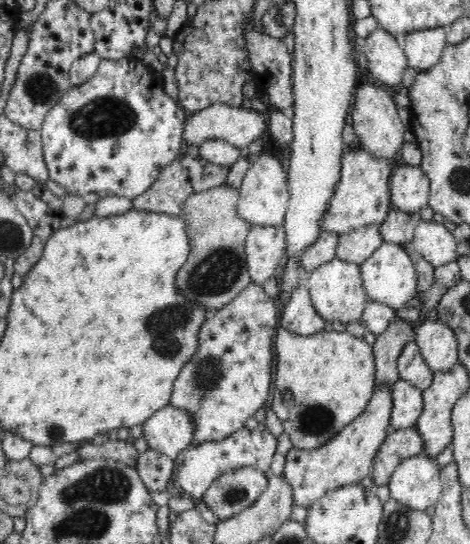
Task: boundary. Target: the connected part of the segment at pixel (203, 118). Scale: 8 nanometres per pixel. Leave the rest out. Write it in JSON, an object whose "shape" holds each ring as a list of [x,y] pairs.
{"shape":[[[214,104],[199,112],[194,112],[190,118],[186,118],[184,126],[184,148],[189,145],[201,145],[209,139],[221,139],[227,143],[240,147],[248,146],[268,133],[267,121],[263,119],[259,111],[233,108],[225,104]]]}

